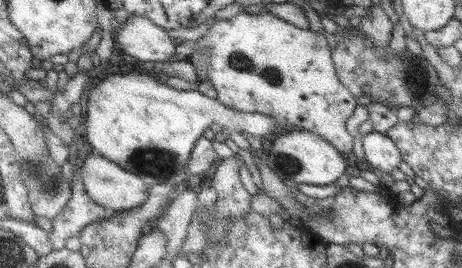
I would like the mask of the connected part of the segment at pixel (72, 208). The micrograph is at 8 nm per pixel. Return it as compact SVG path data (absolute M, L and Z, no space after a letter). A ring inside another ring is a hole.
M80 174L73 176L73 197L67 207L53 218L53 229L48 233L50 245L54 250L65 247L65 240L79 237L81 230L92 222L97 222L108 213L104 206L96 204L87 196Z

